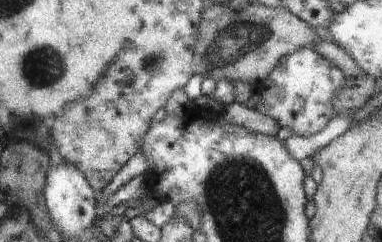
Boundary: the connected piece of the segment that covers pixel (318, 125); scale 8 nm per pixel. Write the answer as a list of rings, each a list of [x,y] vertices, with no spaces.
[[[311,48],[299,49],[282,57],[275,69],[265,78],[265,89],[259,95],[255,109],[274,119],[280,127],[287,127],[291,136],[311,137],[327,126],[335,117],[331,99],[345,85],[348,76]]]

